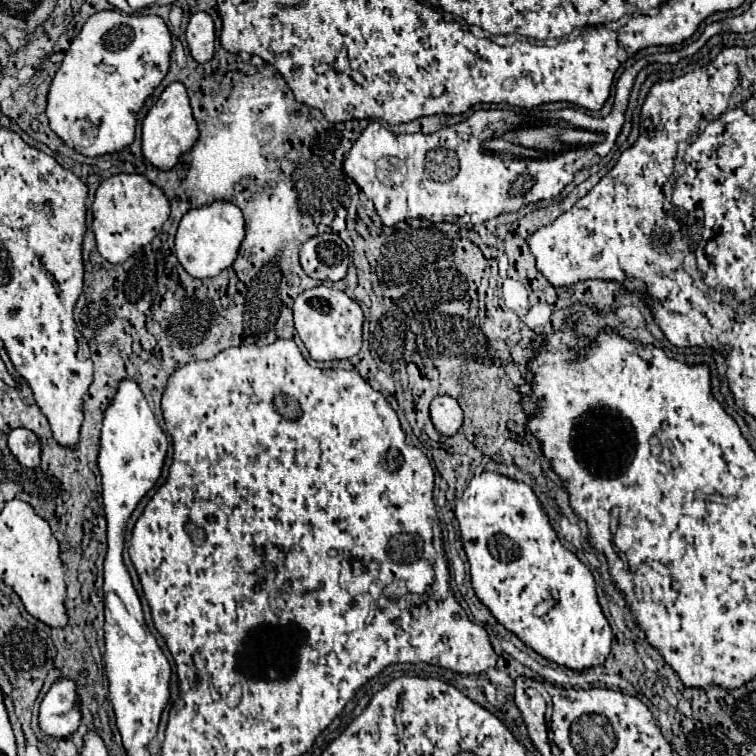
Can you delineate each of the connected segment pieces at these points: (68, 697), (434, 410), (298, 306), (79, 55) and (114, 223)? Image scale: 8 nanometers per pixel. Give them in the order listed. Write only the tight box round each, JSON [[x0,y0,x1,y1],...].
[[40,678,82,738],[430,396,462,436],[294,286,362,362],[46,10,170,156],[92,174,170,264]]

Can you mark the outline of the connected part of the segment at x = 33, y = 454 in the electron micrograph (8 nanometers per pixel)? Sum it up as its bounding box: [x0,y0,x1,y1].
[8,428,42,468]

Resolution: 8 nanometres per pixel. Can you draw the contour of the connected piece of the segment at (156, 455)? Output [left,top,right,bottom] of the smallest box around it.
[98,380,168,622]

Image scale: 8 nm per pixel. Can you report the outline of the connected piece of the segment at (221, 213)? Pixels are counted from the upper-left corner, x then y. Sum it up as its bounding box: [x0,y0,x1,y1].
[176,200,246,278]

